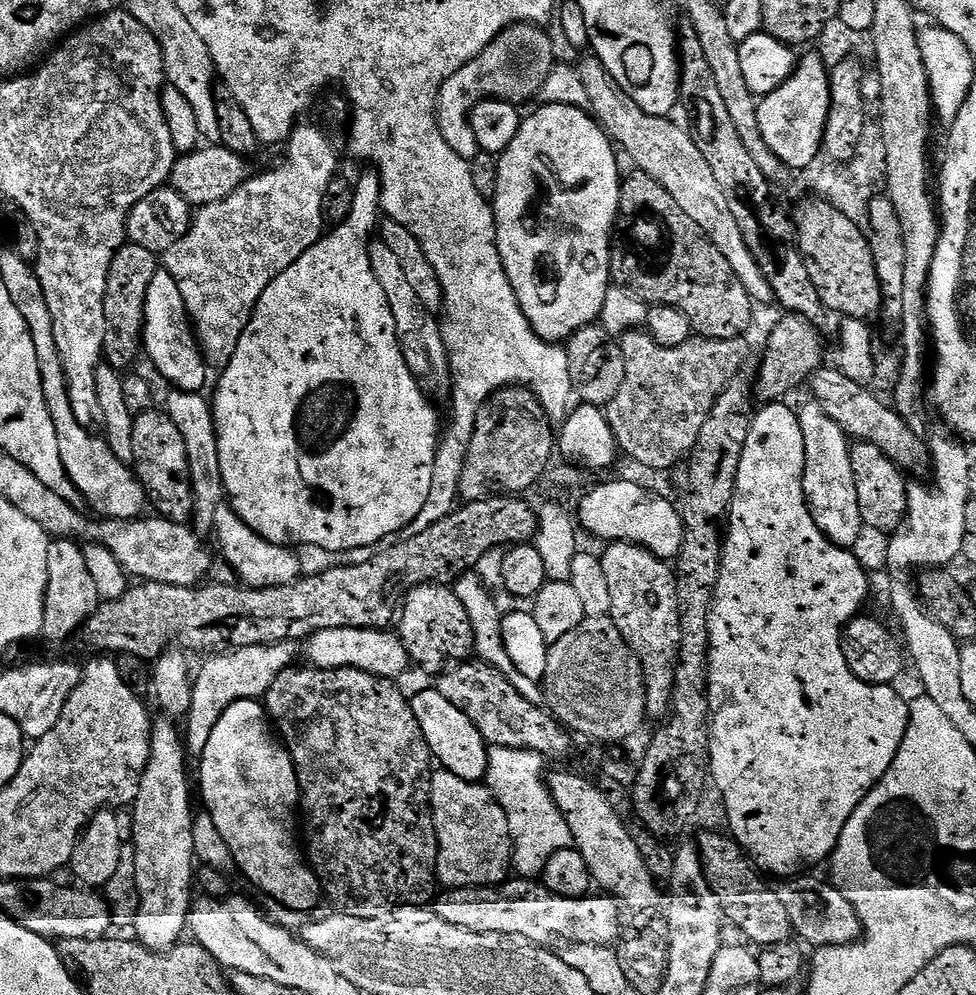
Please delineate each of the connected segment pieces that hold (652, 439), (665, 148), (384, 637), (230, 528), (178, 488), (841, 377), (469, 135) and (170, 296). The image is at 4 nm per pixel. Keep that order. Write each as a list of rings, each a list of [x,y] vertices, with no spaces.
[[[632,329],[623,334],[619,345],[623,352],[624,374],[618,394],[605,405],[605,416],[616,445],[636,464],[644,468],[672,468],[691,453],[698,435],[712,410],[718,396],[731,379],[742,369],[750,354],[747,337],[732,339],[706,339],[693,335],[676,347],[659,347],[647,331]]]
[[[588,54],[578,71],[582,78],[582,86],[586,86],[586,98],[591,115],[613,141],[618,145],[619,151],[624,152],[633,160],[635,167],[641,172],[650,174],[666,190],[670,190],[674,202],[702,226],[702,230],[722,250],[722,258],[730,262],[730,270],[738,274],[738,282],[746,286],[746,290],[752,295],[757,305],[772,304],[774,297],[770,290],[770,282],[766,282],[766,274],[756,261],[756,255],[746,246],[746,238],[742,238],[742,230],[738,230],[738,222],[734,222],[734,214],[726,202],[726,194],[722,194],[722,186],[714,179],[714,173],[710,171],[710,162],[702,158],[702,150],[698,150],[696,137],[687,127],[675,124],[675,119],[667,116],[655,116],[646,114],[622,86],[614,80],[610,70],[602,64],[595,54]]]
[[[335,628],[307,637],[308,660],[313,668],[357,668],[375,676],[397,678],[410,668],[408,651],[395,631],[382,628]]]
[[[225,502],[218,506],[214,537],[220,543],[220,552],[224,560],[236,571],[235,579],[249,588],[273,588],[283,584],[292,584],[301,579],[299,559],[291,547],[282,544],[271,544],[262,538],[238,514],[231,504]]]
[[[167,411],[143,412],[133,422],[133,465],[134,471],[144,484],[148,499],[161,517],[174,523],[187,525],[192,520],[194,494],[190,478],[190,462],[186,454],[186,442],[178,434],[178,426],[170,422]]]
[[[821,366],[819,370],[812,376],[810,387],[812,387],[811,399],[816,402],[842,428],[846,436],[853,441],[862,444],[873,444],[878,446],[878,450],[882,450],[882,454],[886,454],[892,460],[895,460],[896,465],[901,471],[912,478],[924,478],[924,475],[929,475],[932,467],[932,454],[929,445],[920,440],[919,436],[911,429],[912,426],[896,411],[891,403],[883,404],[878,397],[871,391],[871,387],[853,382],[851,378],[846,378],[846,374],[840,372],[839,367]]]
[[[531,22],[512,24],[499,32],[469,64],[450,74],[450,78],[440,87],[436,99],[436,121],[442,130],[442,138],[446,138],[446,142],[450,142],[450,148],[464,160],[471,162],[481,152],[474,136],[474,129],[470,126],[470,114],[475,104],[483,100],[509,100],[510,103],[520,106],[523,105],[523,100],[530,99],[535,92],[537,95],[543,89],[544,79],[550,75],[558,60],[556,48],[544,30],[543,27]]]
[[[163,270],[154,274],[154,282],[150,282],[150,294],[146,294],[146,310],[144,311],[143,351],[148,352],[152,364],[172,383],[173,389],[181,392],[203,393],[204,383],[208,380],[209,365],[196,339],[194,325],[188,319],[186,302],[182,298],[182,290],[178,290],[178,282]]]

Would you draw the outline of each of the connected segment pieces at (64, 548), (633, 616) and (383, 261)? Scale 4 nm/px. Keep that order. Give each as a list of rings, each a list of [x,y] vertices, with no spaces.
[[[53,539],[48,545],[48,585],[44,599],[43,639],[56,644],[71,632],[79,633],[102,601],[94,586],[94,577],[86,566],[84,549],[75,539]]]
[[[612,542],[602,552],[602,572],[606,574],[606,586],[610,586],[610,610],[614,626],[618,626],[618,634],[630,646],[630,650],[638,658],[644,675],[646,690],[646,710],[648,716],[667,717],[672,706],[672,691],[674,690],[674,674],[676,659],[680,656],[680,611],[678,610],[678,594],[676,593],[676,574],[673,565],[666,560],[660,560],[653,552],[648,552],[638,544]]]
[[[379,238],[373,239],[368,246],[370,266],[374,270],[374,278],[378,278],[378,286],[382,286],[382,294],[386,294],[386,302],[390,306],[390,314],[394,318],[396,340],[400,343],[400,352],[404,356],[410,374],[419,382],[429,397],[447,397],[452,392],[452,365],[448,363],[448,348],[440,333],[441,321],[418,298],[411,283],[406,279],[398,258],[390,251],[390,246]]]

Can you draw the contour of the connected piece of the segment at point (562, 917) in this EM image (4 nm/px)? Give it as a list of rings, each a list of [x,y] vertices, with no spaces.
[[[512,878],[491,888],[441,891],[435,897],[434,911],[438,918],[442,918],[442,922],[450,922],[450,926],[462,926],[471,932],[505,932],[511,936],[525,936],[535,944],[545,946],[556,946],[559,940],[568,944],[612,946],[622,935],[622,908],[611,895],[598,895],[589,894],[581,896],[579,900],[571,900],[565,896],[555,896],[543,883],[528,878]]]

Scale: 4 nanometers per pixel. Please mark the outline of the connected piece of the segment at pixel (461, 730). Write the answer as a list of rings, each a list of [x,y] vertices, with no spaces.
[[[428,686],[425,692],[418,693],[416,697],[413,695],[410,703],[435,763],[443,771],[463,780],[483,781],[488,774],[490,745],[482,738],[482,734],[478,734],[478,726],[466,718],[464,711],[454,706],[454,702],[446,702],[446,698],[442,698],[442,694],[432,686]]]

